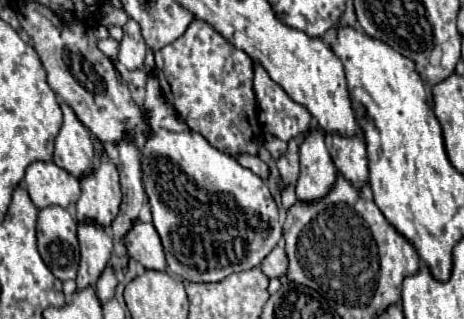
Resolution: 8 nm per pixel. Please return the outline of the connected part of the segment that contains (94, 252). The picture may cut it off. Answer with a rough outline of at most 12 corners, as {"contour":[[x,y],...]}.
{"contour":[[93,222],[77,224],[77,288],[95,286],[113,238]]}

